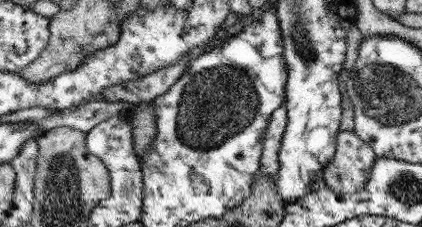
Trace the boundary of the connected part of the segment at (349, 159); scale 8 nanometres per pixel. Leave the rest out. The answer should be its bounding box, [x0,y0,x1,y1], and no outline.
[322,130,376,194]

